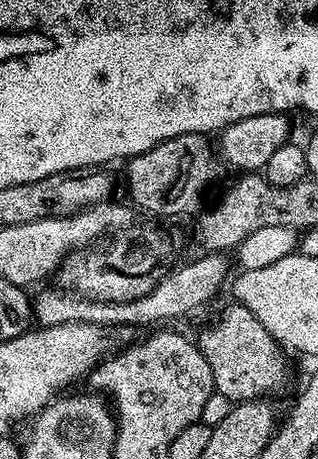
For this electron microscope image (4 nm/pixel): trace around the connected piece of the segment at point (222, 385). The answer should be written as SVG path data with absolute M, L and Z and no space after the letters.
M243 304L230 305L198 338L200 352L210 364L210 373L214 373L215 394L226 397L234 405L270 397L268 395L278 390L286 379L288 363L284 360L285 348L276 342L266 325L262 325L250 309Z

